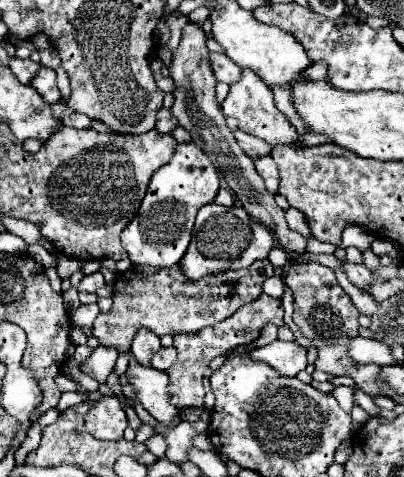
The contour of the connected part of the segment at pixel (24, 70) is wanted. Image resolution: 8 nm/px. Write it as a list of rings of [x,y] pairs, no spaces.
[[[11,58],[9,62],[11,72],[15,74],[15,78],[23,84],[29,84],[29,80],[35,76],[35,72],[39,72],[41,64],[33,62],[33,60],[19,60],[19,58]]]

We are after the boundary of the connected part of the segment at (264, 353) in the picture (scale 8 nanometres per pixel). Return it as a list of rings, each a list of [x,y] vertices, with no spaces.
[[[277,340],[267,346],[255,348],[251,352],[251,358],[269,364],[281,376],[297,376],[297,372],[305,370],[305,366],[307,366],[305,354],[307,354],[307,350],[301,344]]]

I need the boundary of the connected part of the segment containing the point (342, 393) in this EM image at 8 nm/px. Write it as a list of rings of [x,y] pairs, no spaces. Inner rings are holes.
[[[337,386],[331,396],[335,396],[339,400],[339,406],[345,410],[345,412],[351,412],[351,406],[353,406],[353,392],[351,388],[347,386]]]

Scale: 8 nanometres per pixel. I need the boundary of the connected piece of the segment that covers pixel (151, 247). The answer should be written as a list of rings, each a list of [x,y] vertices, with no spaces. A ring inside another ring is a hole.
[[[193,142],[177,144],[173,158],[151,176],[139,212],[121,232],[121,242],[129,254],[129,260],[133,264],[149,264],[159,268],[179,264],[187,252],[199,208],[211,204],[217,196],[217,190],[219,170],[211,164],[207,154]]]

